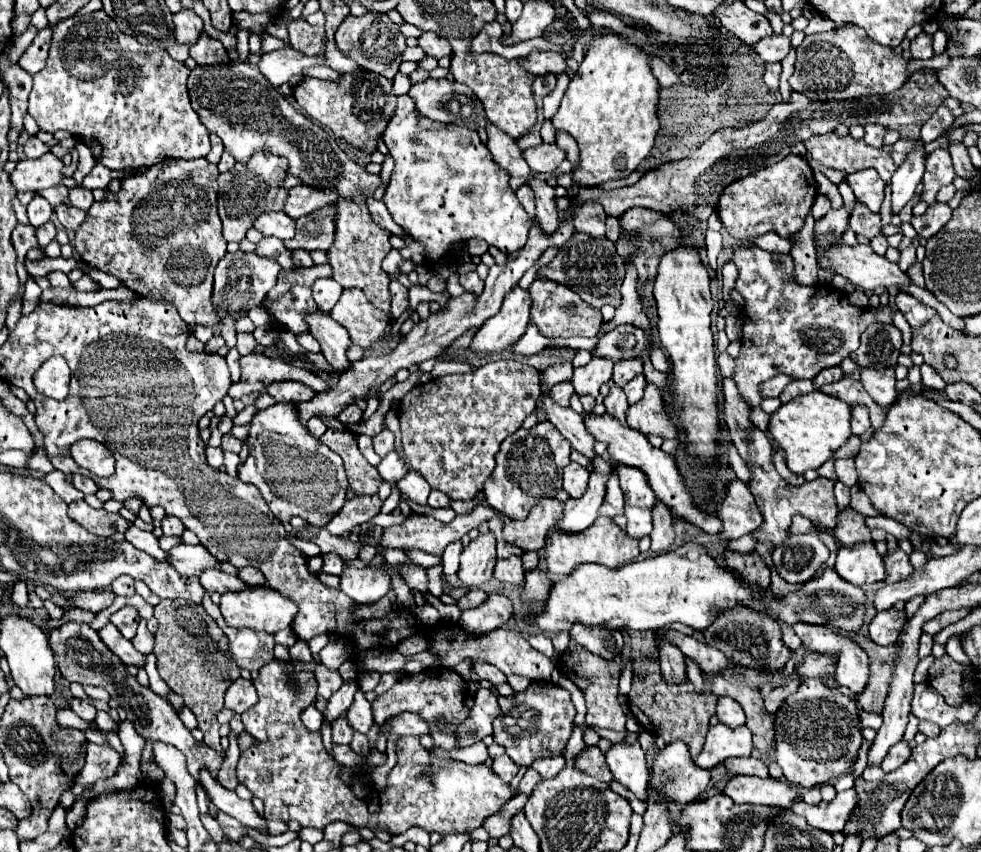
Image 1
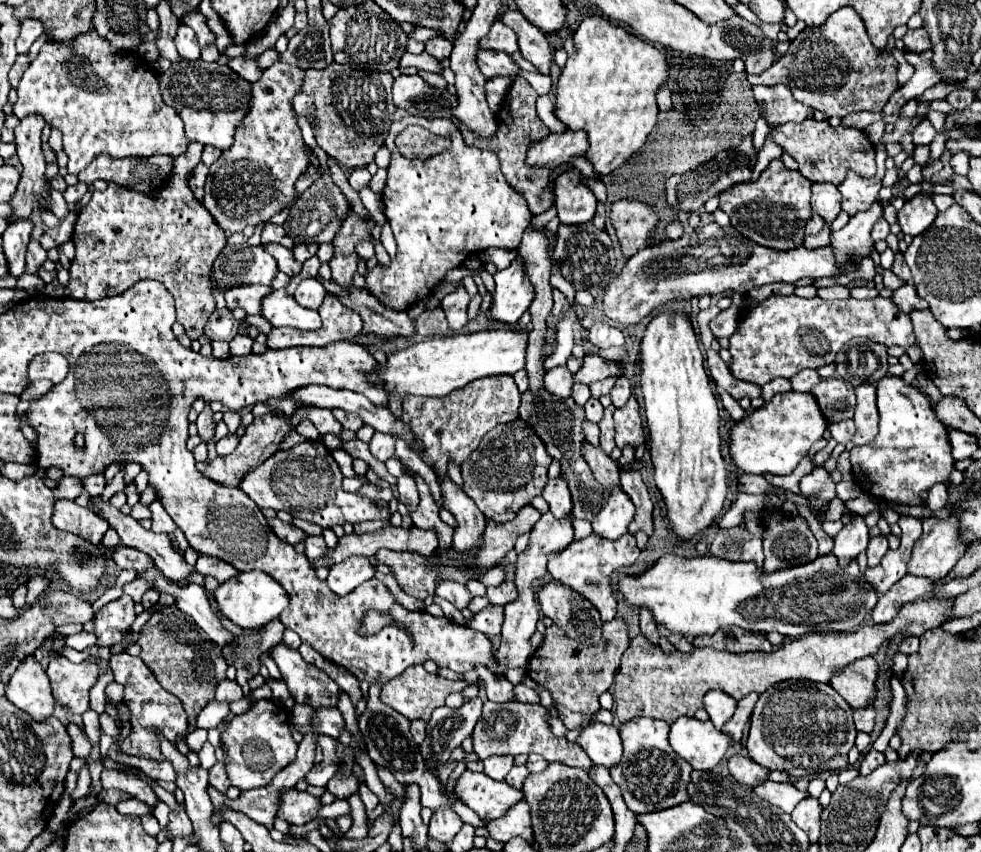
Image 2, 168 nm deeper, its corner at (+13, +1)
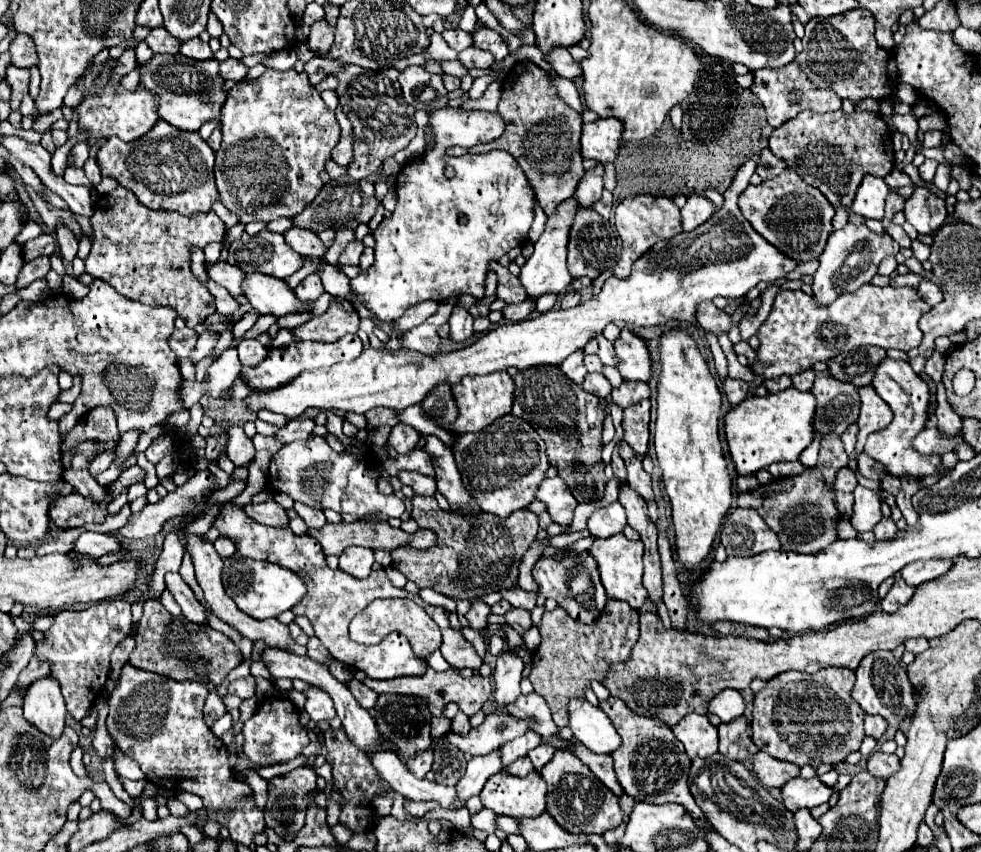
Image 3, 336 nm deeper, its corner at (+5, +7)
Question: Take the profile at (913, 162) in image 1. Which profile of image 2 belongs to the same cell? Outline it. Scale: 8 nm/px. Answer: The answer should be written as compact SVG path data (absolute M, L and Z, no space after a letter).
M875 201L865 213L853 215L841 231L831 233L831 245L835 249L837 263L841 265L847 263L849 255L853 253L861 257L869 255L869 249L873 249L873 241L869 233L879 219L883 219L883 203Z

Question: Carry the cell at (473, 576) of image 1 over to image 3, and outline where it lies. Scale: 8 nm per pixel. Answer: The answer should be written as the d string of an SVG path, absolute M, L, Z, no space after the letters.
M427 435L427 451L431 453L431 459L433 459L437 491L447 497L449 505L463 507L467 503L473 503L473 497L467 493L467 489L461 483L461 475L455 465L453 451L447 445L443 445L437 437L431 437L431 435Z

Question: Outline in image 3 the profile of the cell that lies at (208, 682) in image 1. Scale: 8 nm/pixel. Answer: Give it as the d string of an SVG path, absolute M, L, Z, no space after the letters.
M157 599L145 601L143 605L143 617L139 621L135 643L137 645L129 655L129 663L133 663L133 667L171 677L175 681L191 679L219 685L227 673L243 661L241 651L227 635L211 627L199 627L185 617L169 615Z

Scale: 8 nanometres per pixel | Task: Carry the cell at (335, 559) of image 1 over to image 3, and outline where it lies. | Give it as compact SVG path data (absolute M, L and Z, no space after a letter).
M299 501L295 503L295 511L297 511L297 515L307 523L307 527L321 527L321 525L325 525L327 523L327 519L325 519L325 515L323 515L323 511L321 509L313 509L313 507L307 507L307 505L301 505Z

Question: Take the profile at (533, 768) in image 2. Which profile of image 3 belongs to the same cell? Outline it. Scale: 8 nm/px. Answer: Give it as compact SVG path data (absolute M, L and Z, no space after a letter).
M539 745L537 749L533 749L527 757L531 759L531 763L533 763L533 767L539 771L545 763L549 763L551 761L551 757L553 757L553 753L555 753L555 749L551 747L551 745Z

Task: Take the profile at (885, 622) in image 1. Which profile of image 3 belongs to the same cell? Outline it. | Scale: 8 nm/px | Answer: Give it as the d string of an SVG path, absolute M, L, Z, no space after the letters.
M897 575L897 577L895 577L895 583L893 583L893 587L891 587L891 591L887 593L887 597L885 597L883 603L881 603L883 611L887 611L887 613L897 611L901 605L905 605L905 603L913 597L913 593L915 593L915 587L907 585L907 583Z

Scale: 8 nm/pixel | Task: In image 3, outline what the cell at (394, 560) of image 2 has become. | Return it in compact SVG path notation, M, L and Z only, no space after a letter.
M413 495L413 513L421 529L435 529L435 549L401 547L391 551L393 567L401 571L417 587L429 587L451 599L479 599L487 593L517 587L519 565L527 549L537 537L537 515L529 509L521 509L501 519L489 513L463 513L443 511L435 497Z

